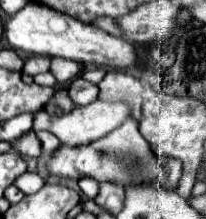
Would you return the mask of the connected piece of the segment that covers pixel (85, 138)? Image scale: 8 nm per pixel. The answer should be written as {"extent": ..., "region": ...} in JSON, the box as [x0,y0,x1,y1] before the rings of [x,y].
{"extent":[33,99,133,145],"region":[[[95,99],[93,103],[85,105],[85,107],[75,107],[73,111],[69,113],[63,113],[63,115],[51,115],[47,113],[45,109],[37,111],[33,115],[33,129],[39,131],[39,129],[47,129],[47,131],[53,131],[53,135],[57,135],[57,139],[65,145],[83,145],[83,143],[89,143],[89,141],[97,141],[101,139],[103,135],[111,133],[113,129],[117,129],[127,117],[131,117],[131,111],[133,107],[127,103],[127,101],[103,101],[103,99]]]}

